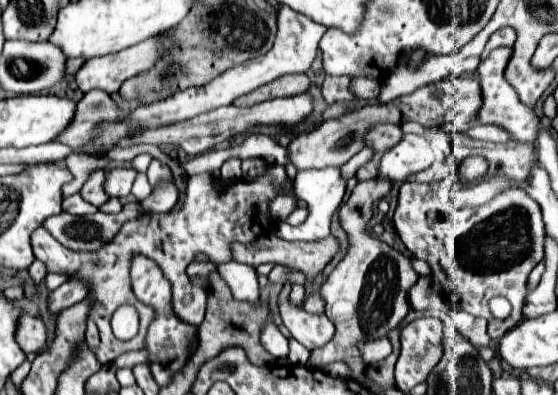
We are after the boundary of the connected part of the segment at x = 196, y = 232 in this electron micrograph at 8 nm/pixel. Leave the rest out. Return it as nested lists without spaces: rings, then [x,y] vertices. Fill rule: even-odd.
[[[270,166],[262,176],[256,180],[236,180],[228,184],[224,190],[214,188],[214,174],[204,172],[190,176],[186,182],[186,192],[182,198],[180,210],[170,210],[166,214],[154,214],[146,212],[136,220],[128,220],[118,236],[110,244],[104,244],[98,252],[74,252],[62,246],[46,228],[38,228],[32,234],[32,250],[38,260],[42,260],[48,266],[48,272],[66,274],[68,278],[82,278],[88,286],[88,298],[92,298],[90,312],[88,312],[88,330],[86,330],[86,342],[88,348],[94,352],[100,364],[114,362],[120,354],[130,350],[142,350],[144,348],[144,336],[146,330],[154,318],[154,308],[148,304],[138,302],[138,298],[132,294],[132,286],[128,282],[128,254],[146,254],[148,258],[156,260],[156,264],[162,268],[164,276],[174,284],[174,312],[198,326],[204,320],[206,312],[206,290],[198,288],[190,282],[186,276],[186,266],[194,260],[196,254],[206,254],[212,262],[224,264],[232,260],[230,244],[250,244],[254,242],[260,232],[266,232],[268,224],[274,224],[274,218],[270,216],[270,202],[276,198],[278,188],[282,184],[286,186],[290,176],[282,166]],[[264,206],[264,224],[258,218],[260,208]],[[122,304],[130,304],[140,314],[140,330],[138,334],[122,342],[112,334],[110,318],[114,310]]]

